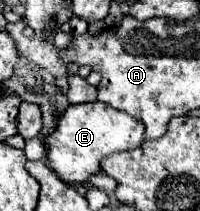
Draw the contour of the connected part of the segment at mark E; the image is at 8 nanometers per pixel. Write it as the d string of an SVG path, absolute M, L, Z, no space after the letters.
M104 102L76 104L68 106L68 110L60 116L56 128L44 142L50 168L58 174L58 178L62 178L64 182L84 182L100 170L100 160L104 156L138 148L144 142L144 124Z

